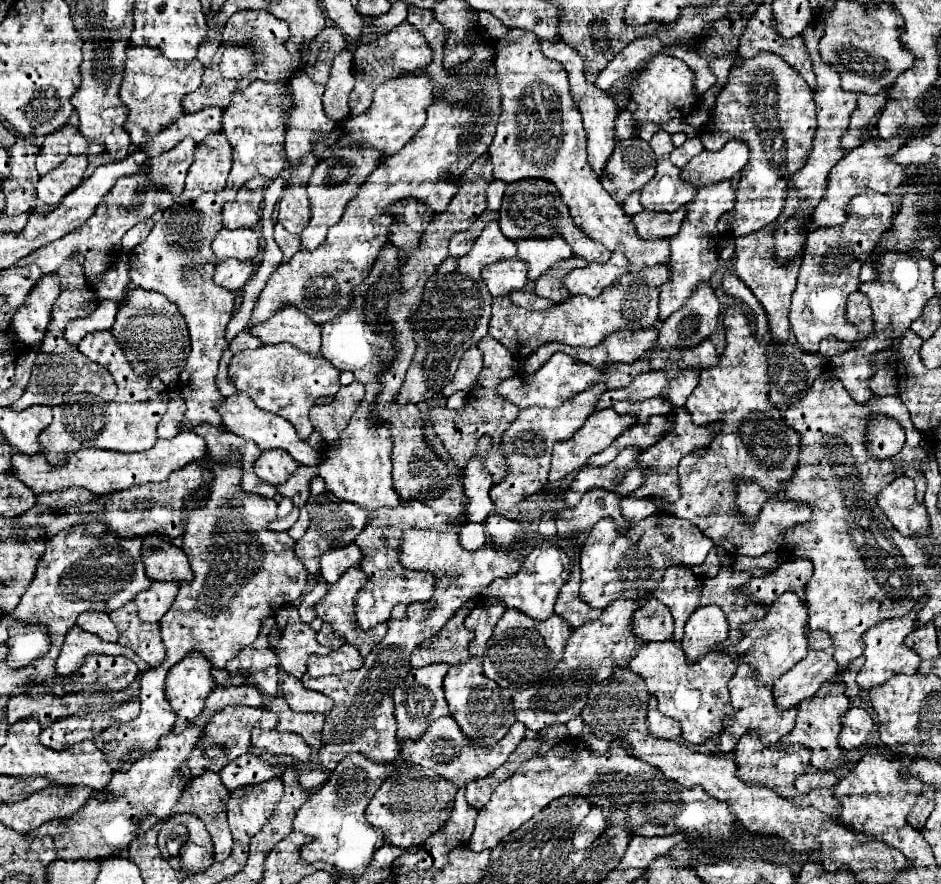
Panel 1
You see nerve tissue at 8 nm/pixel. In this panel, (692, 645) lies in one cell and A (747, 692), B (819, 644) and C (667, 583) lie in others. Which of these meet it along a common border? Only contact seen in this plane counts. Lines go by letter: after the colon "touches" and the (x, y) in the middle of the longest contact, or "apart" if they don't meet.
A: apart
B: apart
C: touches (686, 624)

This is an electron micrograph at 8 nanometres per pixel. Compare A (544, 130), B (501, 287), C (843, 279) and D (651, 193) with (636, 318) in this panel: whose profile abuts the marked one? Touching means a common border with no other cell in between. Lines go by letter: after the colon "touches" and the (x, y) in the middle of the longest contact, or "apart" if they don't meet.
A: touches (648, 266)
B: touches (500, 296)
C: apart
D: apart

